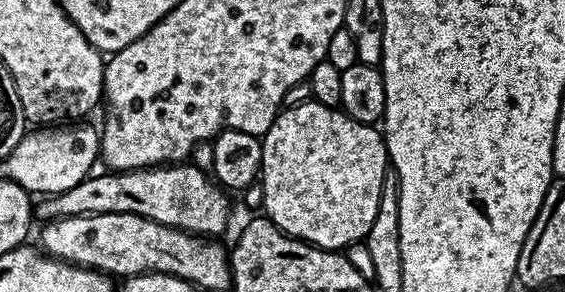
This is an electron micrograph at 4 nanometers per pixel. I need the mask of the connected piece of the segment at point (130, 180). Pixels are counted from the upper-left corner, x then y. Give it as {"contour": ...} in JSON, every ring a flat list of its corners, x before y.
{"contour":[[191,162,105,173,105,176,89,175,88,179,78,182,78,186,70,186,65,192,45,195,41,199,44,201,35,205,35,219,45,222,82,215,138,214,205,238,220,238,228,228,229,193,205,169]]}

